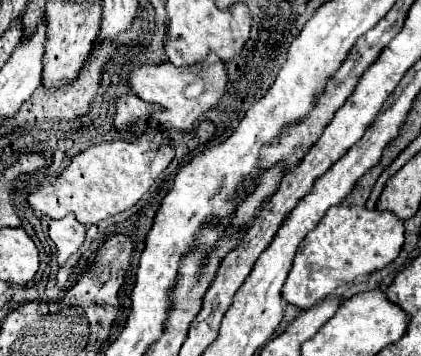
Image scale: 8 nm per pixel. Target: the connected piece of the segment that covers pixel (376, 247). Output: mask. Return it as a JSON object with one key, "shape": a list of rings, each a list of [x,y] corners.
{"shape":[[[333,206],[317,228],[301,242],[283,286],[283,298],[301,310],[313,308],[317,302],[335,294],[337,288],[353,284],[359,276],[377,272],[391,264],[399,256],[403,242],[405,226],[393,212],[359,206]]]}

